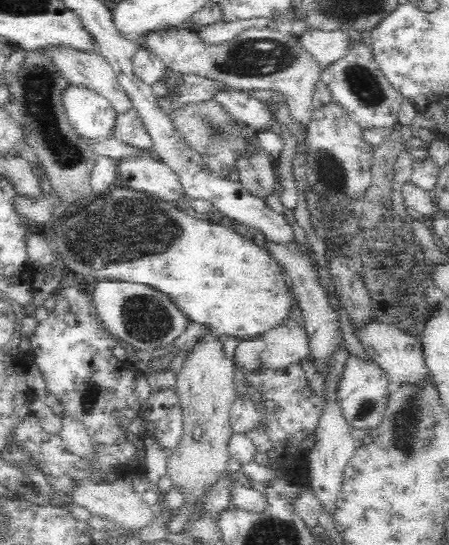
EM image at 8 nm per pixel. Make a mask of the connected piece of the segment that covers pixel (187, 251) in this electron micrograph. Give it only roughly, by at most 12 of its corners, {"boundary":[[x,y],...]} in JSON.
{"boundary":[[112,187],[51,222],[72,279],[253,339],[295,305],[227,222]]}

